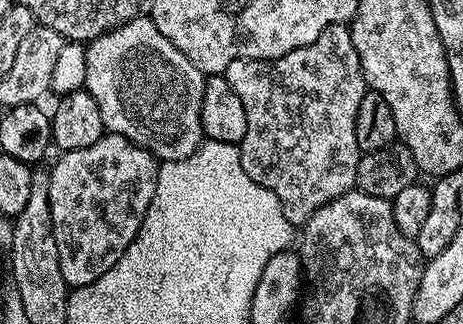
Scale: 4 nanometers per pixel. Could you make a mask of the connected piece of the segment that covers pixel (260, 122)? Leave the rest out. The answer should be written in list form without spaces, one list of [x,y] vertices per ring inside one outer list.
[[[348,24],[329,25],[315,43],[307,43],[307,47],[282,57],[238,57],[225,68],[223,76],[231,83],[235,95],[239,95],[243,111],[247,111],[247,131],[239,142],[243,171],[277,196],[294,227],[304,226],[321,205],[356,186],[357,166],[363,154],[355,139],[355,119],[367,86]]]

